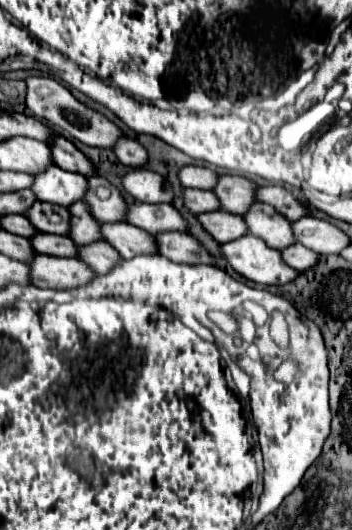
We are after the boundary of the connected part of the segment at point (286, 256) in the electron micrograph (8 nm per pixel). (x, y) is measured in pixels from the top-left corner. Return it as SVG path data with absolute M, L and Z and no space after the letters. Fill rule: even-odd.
M293 244L293 246L285 248L285 250L281 250L281 254L283 254L283 260L289 266L293 266L293 268L297 268L301 272L309 270L319 260L319 254L315 254L315 250L307 250L305 246L299 246L299 244Z

